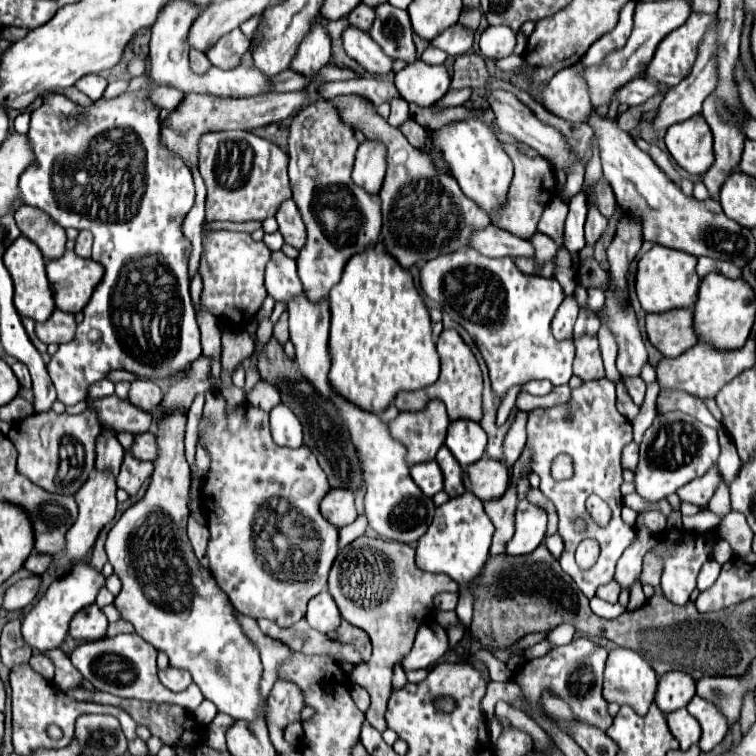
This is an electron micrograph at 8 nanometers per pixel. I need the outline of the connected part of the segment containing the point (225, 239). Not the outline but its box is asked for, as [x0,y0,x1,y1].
[200,231,272,325]

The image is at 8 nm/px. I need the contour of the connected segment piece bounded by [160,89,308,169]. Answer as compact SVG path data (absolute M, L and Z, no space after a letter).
M290 91L290 93L264 93L252 97L218 97L208 93L184 93L182 103L162 121L160 141L162 147L172 149L184 163L194 169L198 167L198 141L204 133L210 131L226 131L226 129L244 129L252 131L258 127L266 127L270 123L282 121L290 115L296 115L308 101L308 91Z

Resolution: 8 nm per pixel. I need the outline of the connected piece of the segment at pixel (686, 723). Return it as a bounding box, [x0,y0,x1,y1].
[666,709,702,749]

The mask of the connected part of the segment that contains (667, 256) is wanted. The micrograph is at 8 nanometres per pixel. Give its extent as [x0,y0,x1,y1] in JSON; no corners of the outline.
[636,245,700,313]

